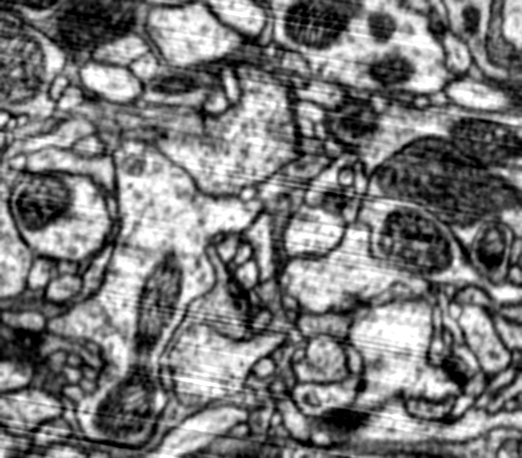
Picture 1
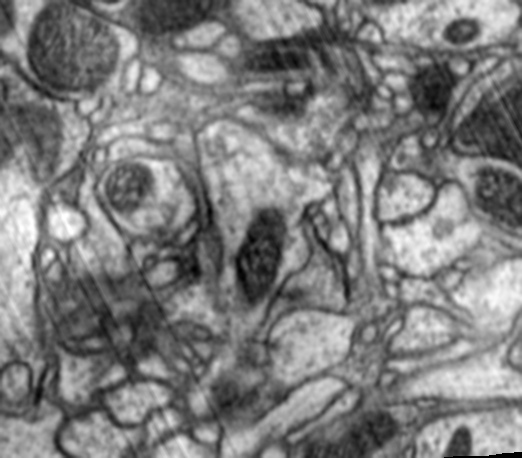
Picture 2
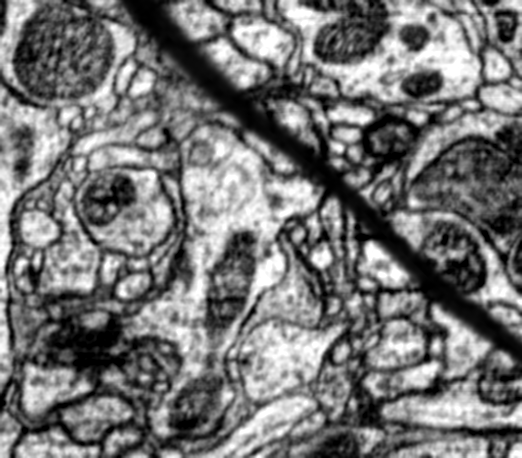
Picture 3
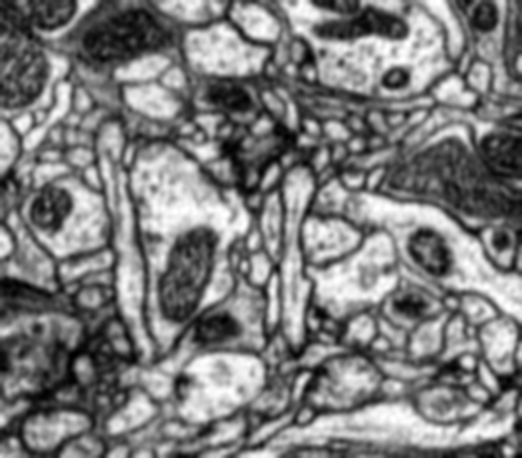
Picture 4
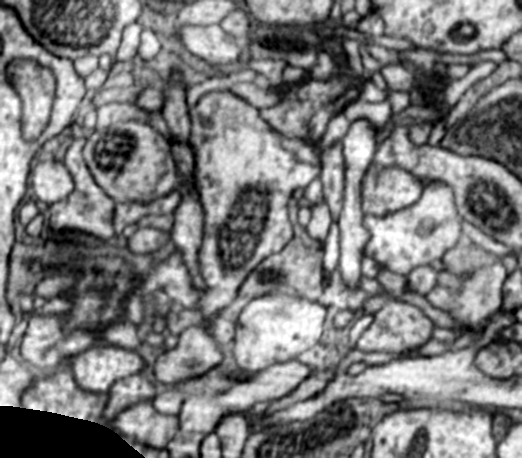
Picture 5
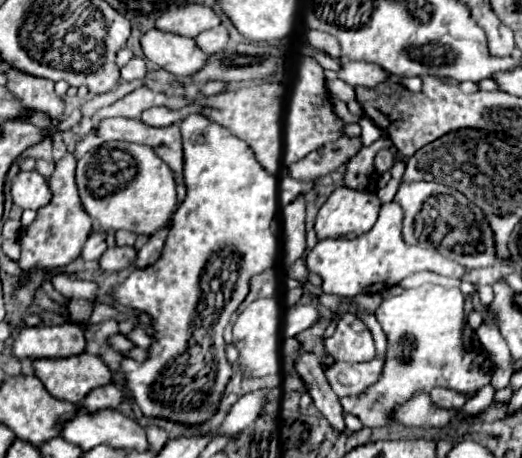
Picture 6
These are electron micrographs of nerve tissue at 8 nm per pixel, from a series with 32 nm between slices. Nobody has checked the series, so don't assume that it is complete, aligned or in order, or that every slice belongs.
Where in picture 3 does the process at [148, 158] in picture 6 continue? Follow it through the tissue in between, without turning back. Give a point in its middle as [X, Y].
[147, 219]

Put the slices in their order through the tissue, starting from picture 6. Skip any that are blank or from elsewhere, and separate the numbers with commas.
6, 1, 3, 2, 5, 4

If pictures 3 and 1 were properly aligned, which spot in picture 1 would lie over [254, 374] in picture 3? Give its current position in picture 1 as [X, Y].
[182, 381]

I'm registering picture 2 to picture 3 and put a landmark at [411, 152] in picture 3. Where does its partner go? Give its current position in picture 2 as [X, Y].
[454, 102]

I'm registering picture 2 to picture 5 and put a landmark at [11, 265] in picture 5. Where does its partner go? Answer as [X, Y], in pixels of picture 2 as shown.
[35, 310]

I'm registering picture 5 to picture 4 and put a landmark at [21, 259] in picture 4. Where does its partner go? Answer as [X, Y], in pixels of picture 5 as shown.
[82, 199]

